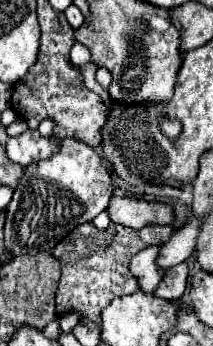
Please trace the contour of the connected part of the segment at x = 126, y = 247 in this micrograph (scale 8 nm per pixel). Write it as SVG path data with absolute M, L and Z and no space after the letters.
M92 222L80 224L76 230L72 230L72 234L68 234L68 238L58 242L52 252L62 264L62 278L56 292L56 314L64 316L68 312L78 312L80 318L100 326L100 314L112 302L112 298L140 290L136 278L130 272L130 258L148 246L168 242L172 230L172 226L146 226L134 230L114 222L110 228L98 230Z

